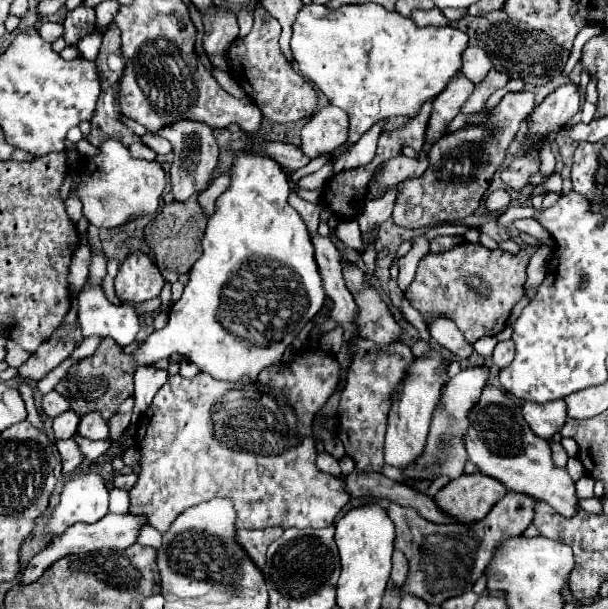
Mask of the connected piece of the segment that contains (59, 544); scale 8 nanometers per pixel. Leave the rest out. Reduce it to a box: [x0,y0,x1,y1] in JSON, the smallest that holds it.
[19,515,145,585]

